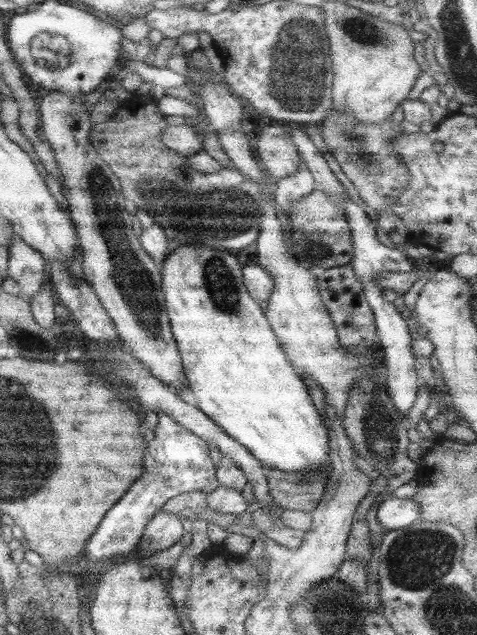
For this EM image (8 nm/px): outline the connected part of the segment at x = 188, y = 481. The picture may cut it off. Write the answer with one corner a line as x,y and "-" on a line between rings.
158,411
157,415
158,424
154,430
154,442
148,442
144,452
144,474
122,496
120,504
116,504
104,516
100,528
86,542
83,556
87,558
91,572
104,558
107,558
108,562
111,558
130,556
130,552
136,550
146,524
158,511
162,511
162,506
171,498
192,491
210,493
219,486
207,442
184,429
164,411

